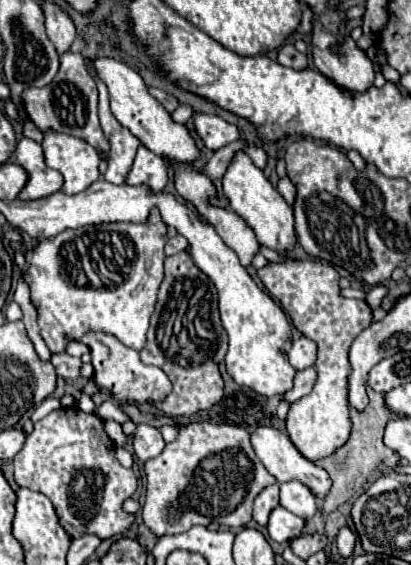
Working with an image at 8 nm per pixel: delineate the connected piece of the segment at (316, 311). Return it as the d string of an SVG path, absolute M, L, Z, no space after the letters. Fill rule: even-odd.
M281 253L283 261L281 263L267 263L267 267L257 269L257 277L261 279L261 283L265 285L265 289L269 291L269 295L273 299L277 299L281 303L281 307L285 307L293 327L305 335L307 339L313 339L317 343L317 361L315 361L315 371L317 371L317 381L313 385L313 391L305 397L301 397L297 403L293 403L289 407L289 415L287 415L287 433L291 437L291 441L295 443L295 447L301 451L303 457L307 457L309 461L317 461L323 459L327 455L331 455L333 451L337 451L351 433L351 419L349 419L349 401L347 401L347 375L349 375L349 347L353 343L353 339L373 323L373 311L371 307L361 301L361 299L347 299L341 295L341 287L339 287L339 273L335 271L333 265L321 261L321 259L291 259L285 253Z

